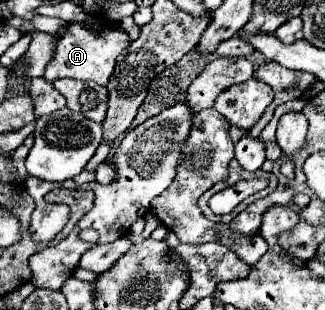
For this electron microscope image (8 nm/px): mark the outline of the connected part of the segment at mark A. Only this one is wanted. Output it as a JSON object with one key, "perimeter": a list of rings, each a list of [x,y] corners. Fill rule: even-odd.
{"perimeter":[[[68,24],[64,38],[58,40],[56,52],[52,60],[46,66],[44,80],[54,82],[58,78],[76,78],[76,80],[94,80],[96,84],[106,86],[108,78],[114,70],[118,54],[128,46],[128,36],[122,32],[122,28],[108,28],[104,32],[104,38],[98,38],[94,32],[90,32],[84,24]]]}

